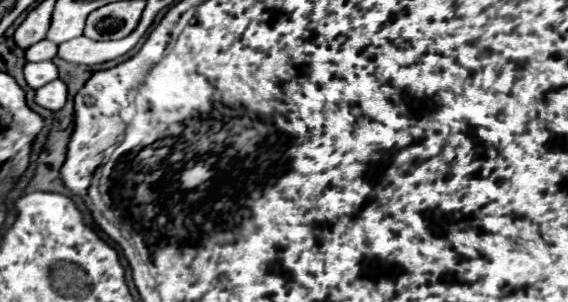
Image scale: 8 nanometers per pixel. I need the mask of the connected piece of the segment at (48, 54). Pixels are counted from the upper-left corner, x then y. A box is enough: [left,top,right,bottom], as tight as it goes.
[26,40,58,62]

